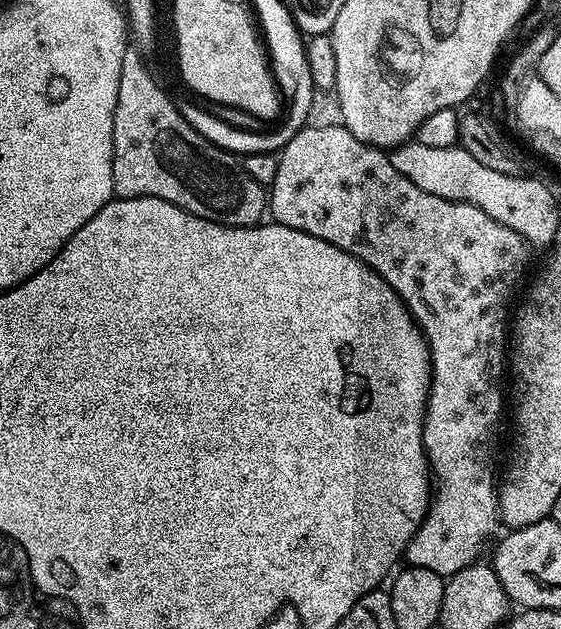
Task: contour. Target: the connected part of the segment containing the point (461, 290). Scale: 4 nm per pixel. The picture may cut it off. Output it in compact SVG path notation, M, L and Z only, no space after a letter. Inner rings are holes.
M343 124L336 125L307 125L300 130L289 143L284 146L277 156L278 163L276 177L270 186L270 215L271 218L287 228L298 229L299 232L310 233L320 240L329 241L336 248L358 257L369 267L373 267L378 274L396 290L398 297L408 307L424 340L428 342L428 352L432 362L432 384L428 390L428 408L424 410L424 452L428 454L428 465L431 478L434 480L434 490L428 505L428 515L422 525L412 534L412 540L403 553L409 567L430 569L434 573L445 577L458 573L458 569L466 569L471 563L477 562L488 542L493 542L492 534L496 526L501 526L500 497L498 494L498 471L496 475L496 442L500 439L500 418L506 411L506 332L510 327L510 311L512 294L528 267L528 251L530 244L514 229L502 225L502 221L494 221L490 213L482 213L478 205L470 205L453 199L434 197L434 193L426 193L426 189L418 189L410 177L402 177L398 169L394 169L391 158L381 149L372 147L368 143L358 141Z

